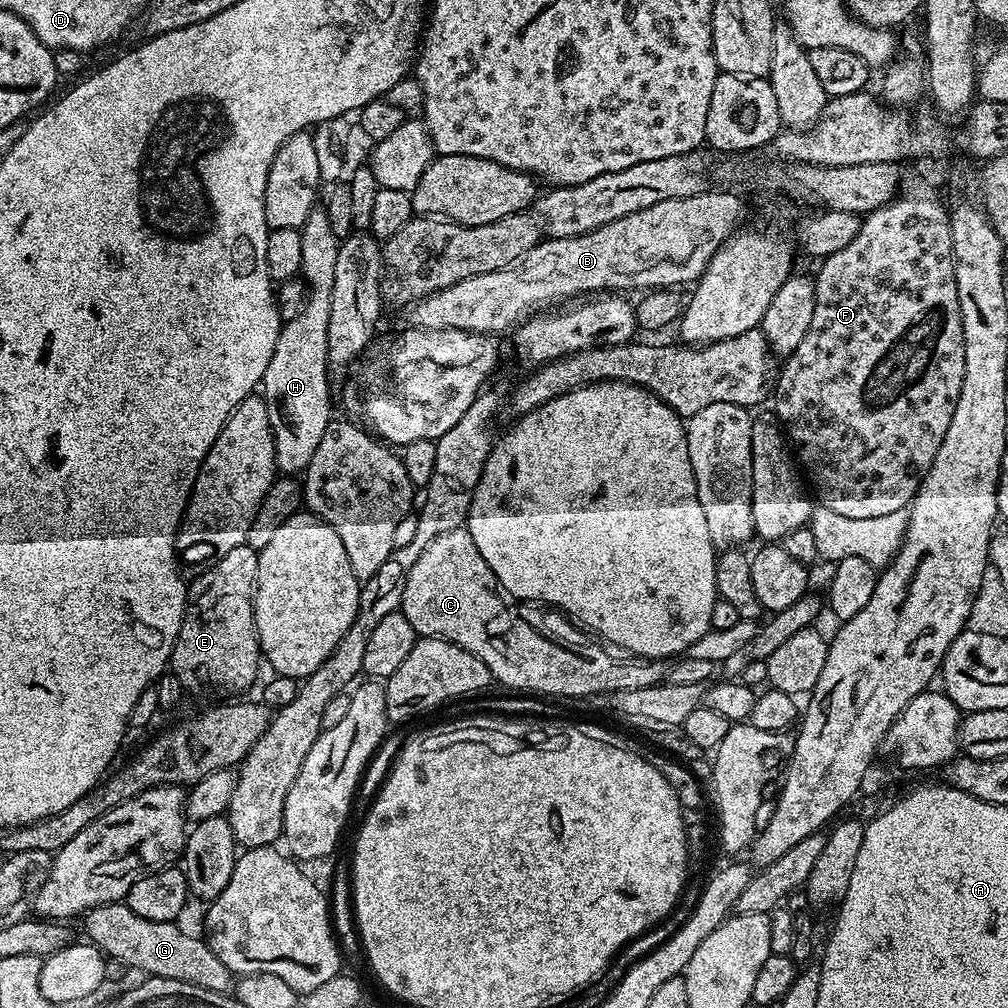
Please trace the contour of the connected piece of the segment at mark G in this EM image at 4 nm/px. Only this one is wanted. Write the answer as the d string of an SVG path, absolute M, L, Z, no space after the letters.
M127 903L100 904L83 913L84 932L89 941L99 948L105 957L121 960L129 969L137 968L148 976L161 976L178 982L186 982L198 986L198 982L206 978L206 990L220 993L220 980L229 974L216 972L214 962L204 962L204 947L207 939L191 936L183 932L176 922L150 922L146 918L138 918L129 910Z

